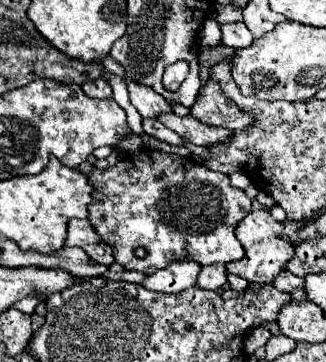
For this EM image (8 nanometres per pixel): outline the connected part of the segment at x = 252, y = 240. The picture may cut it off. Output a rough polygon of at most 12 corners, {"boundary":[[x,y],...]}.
{"boundary":[[269,210],[237,224],[245,248],[227,274],[271,284],[293,258],[283,224]]}

